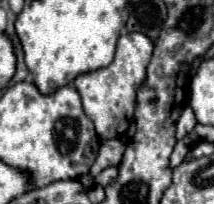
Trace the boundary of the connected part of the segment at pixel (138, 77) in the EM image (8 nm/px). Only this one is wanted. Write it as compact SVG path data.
M124 32L118 38L116 56L110 66L76 76L74 88L80 92L84 112L94 122L100 140L122 138L124 132L128 130L136 106L136 88L144 82L152 50L154 50L152 40L142 32Z

